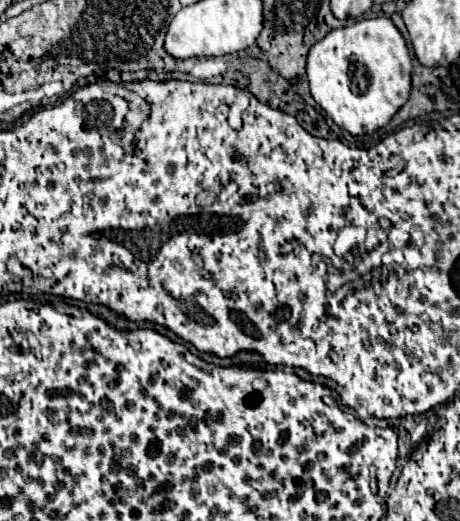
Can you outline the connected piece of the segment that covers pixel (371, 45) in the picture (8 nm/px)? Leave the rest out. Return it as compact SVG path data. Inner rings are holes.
M369 18L355 22L353 26L337 28L323 42L311 46L307 56L307 76L311 84L311 96L327 112L327 116L343 130L353 136L373 134L379 128L387 126L397 110L407 102L411 94L411 56L405 44L405 38L395 28L389 18Z

